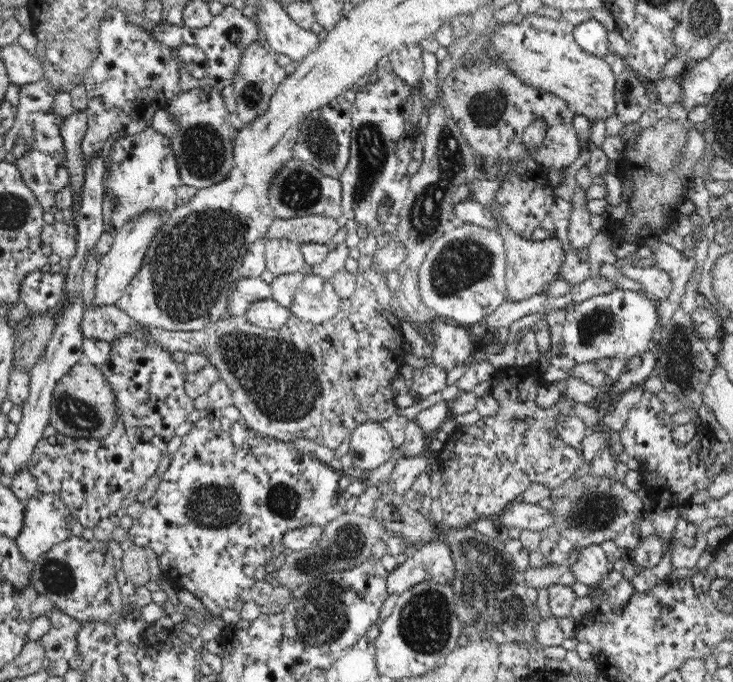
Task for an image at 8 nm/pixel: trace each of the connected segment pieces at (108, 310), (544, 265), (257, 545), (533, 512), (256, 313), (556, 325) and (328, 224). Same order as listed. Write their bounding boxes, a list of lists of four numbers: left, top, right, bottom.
[[80,304,142,343],[496,216,564,302],[127,405,404,621],[496,497,555,533],[244,299,291,330],[543,284,658,384],[264,215,338,244]]

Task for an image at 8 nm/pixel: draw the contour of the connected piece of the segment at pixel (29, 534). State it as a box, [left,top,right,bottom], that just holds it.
[15,490,73,564]

